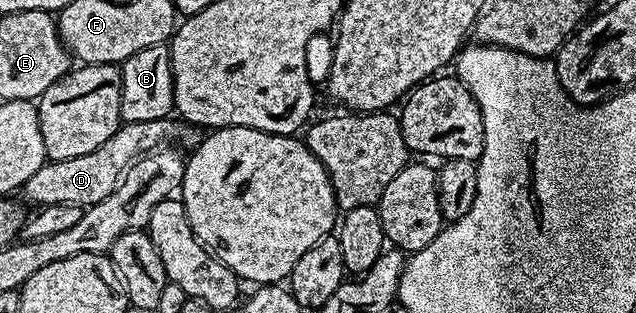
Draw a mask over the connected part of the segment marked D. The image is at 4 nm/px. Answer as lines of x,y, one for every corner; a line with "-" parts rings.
177,117
122,123
117,132
107,137
103,145
99,145
99,149
91,149
91,153
83,153
83,157
67,157
67,161
46,161
39,173
35,173
35,177
25,182
23,195
26,195
33,205
46,207
62,203
86,209
111,196
117,184
121,182
126,168
142,155
158,150
159,145
176,145
181,149
192,149
202,138
202,128

